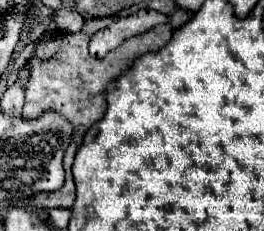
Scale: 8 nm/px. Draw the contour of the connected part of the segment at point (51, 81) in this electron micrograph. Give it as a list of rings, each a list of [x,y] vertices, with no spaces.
[[[89,18],[85,20],[83,28],[79,32],[57,32],[55,36],[41,36],[37,38],[35,44],[35,52],[31,54],[31,60],[27,60],[27,82],[25,82],[25,106],[23,106],[23,118],[25,120],[35,120],[39,118],[43,112],[59,112],[61,116],[65,116],[71,126],[73,126],[73,138],[71,144],[65,152],[63,164],[65,164],[65,186],[59,192],[47,192],[47,194],[39,194],[37,198],[29,200],[31,210],[41,210],[41,208],[71,208],[75,202],[75,184],[73,184],[73,176],[71,176],[71,164],[75,158],[77,148],[81,146],[83,134],[97,122],[103,118],[105,110],[107,110],[107,102],[105,102],[105,88],[107,82],[117,78],[117,74],[121,74],[135,56],[151,52],[151,50],[159,50],[163,48],[173,32],[173,26],[169,22],[159,24],[143,34],[131,36],[127,38],[119,48],[107,52],[101,60],[93,58],[87,52],[87,42],[91,38],[91,34],[95,34],[101,26],[101,18]]]

